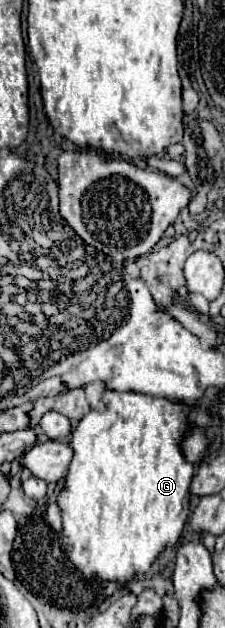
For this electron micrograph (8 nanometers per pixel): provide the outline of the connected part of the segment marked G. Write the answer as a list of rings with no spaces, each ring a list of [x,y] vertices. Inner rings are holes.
[[[105,388],[103,392],[103,402],[105,402],[105,410],[91,410],[89,414],[85,414],[81,418],[81,422],[77,424],[77,428],[71,434],[71,448],[75,452],[67,478],[65,478],[65,486],[59,494],[59,508],[63,514],[63,534],[65,538],[71,542],[73,550],[67,552],[69,560],[87,576],[93,578],[103,578],[103,580],[117,580],[117,582],[127,582],[133,576],[141,576],[149,570],[149,566],[157,560],[157,556],[167,548],[173,546],[185,526],[185,520],[189,516],[189,502],[191,502],[191,480],[195,476],[195,466],[191,462],[185,460],[183,450],[181,450],[181,442],[183,438],[191,432],[191,428],[195,426],[195,418],[199,414],[199,410],[195,406],[189,406],[185,402],[179,400],[167,400],[167,398],[155,398],[155,396],[147,396],[147,394],[137,394],[137,392],[115,392],[111,388]]]

